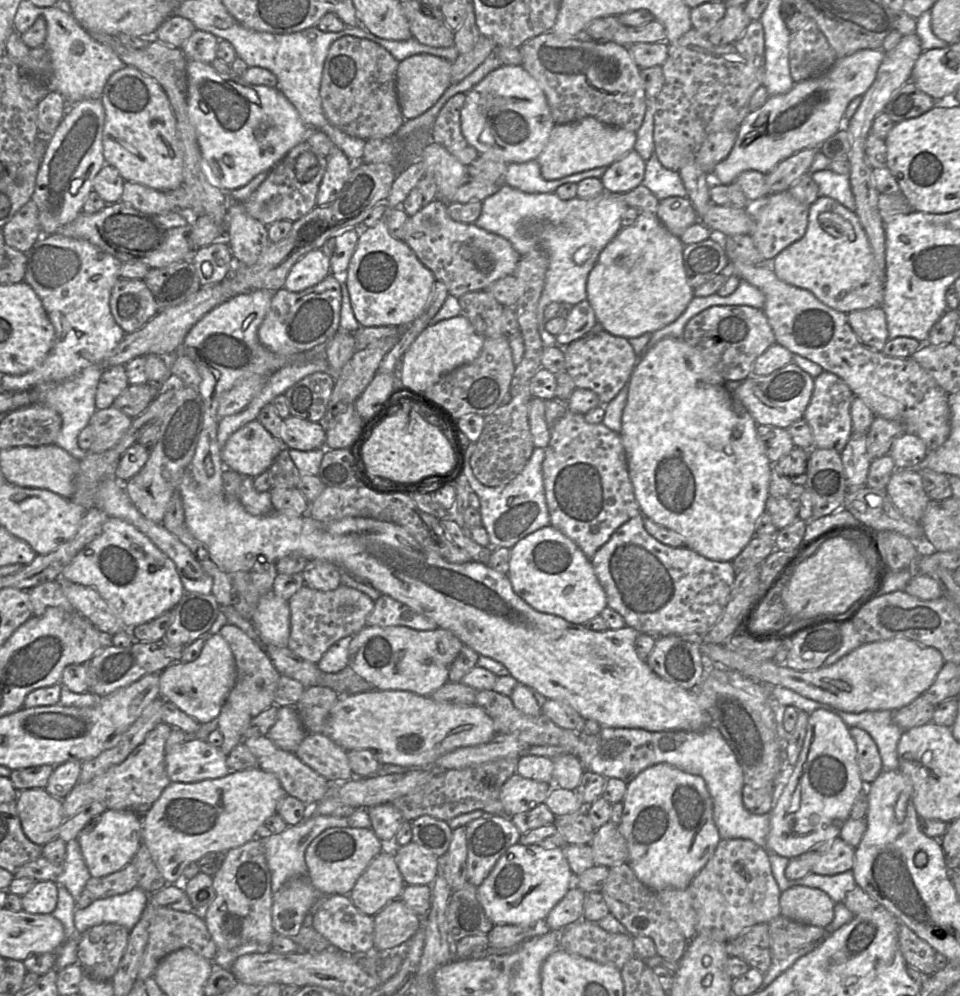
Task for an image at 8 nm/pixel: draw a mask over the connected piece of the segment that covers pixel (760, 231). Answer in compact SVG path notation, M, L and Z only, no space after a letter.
M788 190L768 195L760 203L753 204L753 208L755 228L749 235L766 262L771 263L782 250L804 236L808 225L809 206L796 200Z

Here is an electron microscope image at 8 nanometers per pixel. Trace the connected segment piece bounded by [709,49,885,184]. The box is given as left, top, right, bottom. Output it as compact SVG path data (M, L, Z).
M882 49L859 50L837 58L824 74L796 83L785 94L770 96L761 108L747 114L738 128L731 152L709 174L711 180L730 184L744 171L756 170L767 174L781 161L803 149L820 149L829 137L844 126L848 104L868 90L884 56Z

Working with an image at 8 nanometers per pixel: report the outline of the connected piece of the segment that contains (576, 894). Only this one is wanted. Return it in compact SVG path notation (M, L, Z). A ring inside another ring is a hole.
M572 885L566 895L551 909L545 918L550 930L561 930L570 923L583 917L586 893Z

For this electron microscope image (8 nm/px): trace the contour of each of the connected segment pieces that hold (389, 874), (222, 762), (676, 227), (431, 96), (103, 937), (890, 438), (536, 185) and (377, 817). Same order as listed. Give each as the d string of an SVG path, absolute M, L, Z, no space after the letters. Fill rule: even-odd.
M391 844L381 851L359 876L349 896L353 904L363 913L374 916L389 902L400 897L406 883L397 866L394 850L396 845Z
M189 736L165 753L166 772L171 782L194 783L206 779L217 779L226 776L231 770L226 764L227 756L211 745L206 739Z
M672 196L660 200L656 216L678 238L698 221L698 214L688 197Z
M419 54L399 62L396 73L396 91L405 120L416 118L430 109L452 85L451 62L432 55Z
M103 923L80 934L78 964L96 980L111 980L127 947L130 931L119 924Z
M875 416L867 432L867 451L872 460L889 454L895 438L905 433L900 421Z
M536 160L525 163L510 163L503 177L503 184L509 185L526 193L553 193L566 183L576 183L586 178L599 178L607 167L599 167L572 174L558 180L545 180L541 175L540 166Z
M390 802L378 804L367 809L371 829L383 843L393 843L404 818Z

